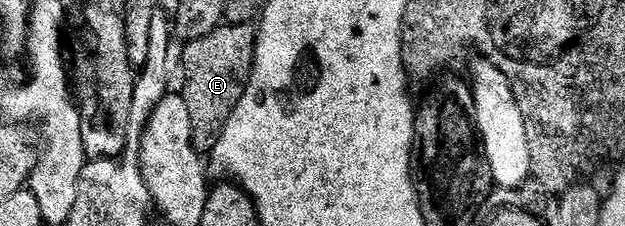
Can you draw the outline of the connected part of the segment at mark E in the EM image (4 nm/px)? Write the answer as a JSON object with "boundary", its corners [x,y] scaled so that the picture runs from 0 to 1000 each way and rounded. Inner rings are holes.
{"boundary":[[[354,106],[346,119],[342,142],[296,199],[294,345],[301,367],[291,385],[291,412],[298,442],[298,478],[304,491],[307,633],[323,690],[338,686],[355,584],[362,584],[362,549],[368,531],[374,478],[381,478],[381,442],[387,442],[390,372],[400,354],[403,332],[403,288],[410,243],[410,142],[411,119],[403,106]]]}

